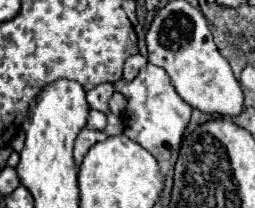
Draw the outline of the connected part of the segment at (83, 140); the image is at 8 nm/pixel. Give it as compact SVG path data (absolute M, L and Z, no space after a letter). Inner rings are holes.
M83 128L83 130L77 134L77 138L75 138L75 148L73 148L75 164L81 166L81 162L83 162L85 154L87 154L87 150L89 150L95 142L101 142L101 140L105 140L105 138L107 138L107 136L105 136L103 132L99 132L99 130L87 130L87 128Z

